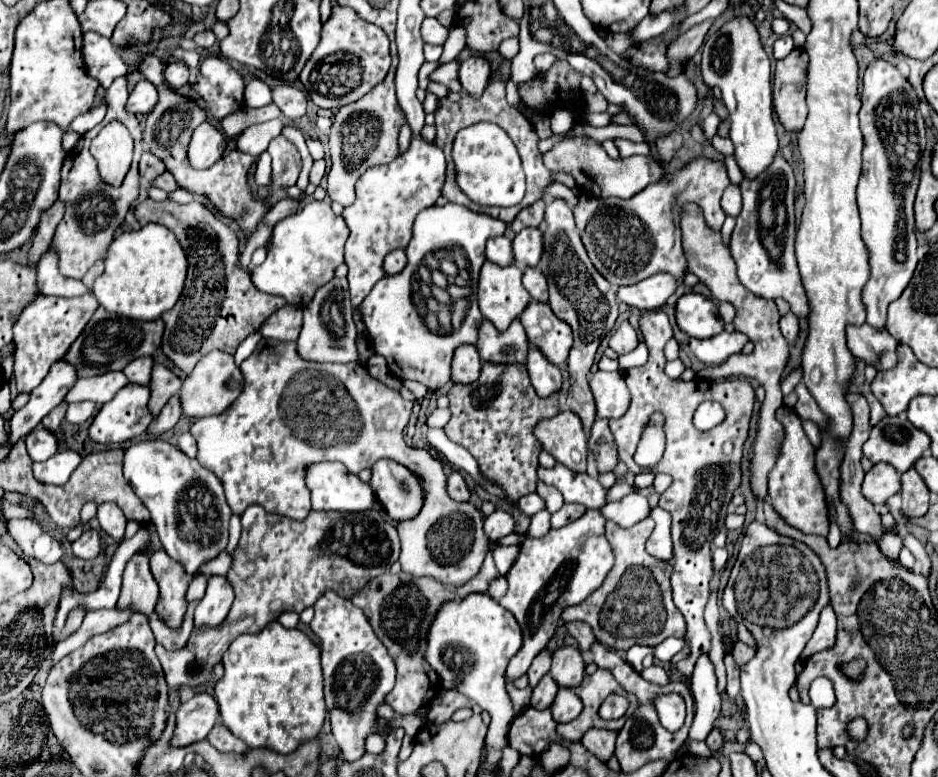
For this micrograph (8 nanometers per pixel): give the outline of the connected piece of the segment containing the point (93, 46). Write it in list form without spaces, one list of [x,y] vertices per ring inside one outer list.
[[[97,32],[83,34],[83,56],[87,74],[95,78],[103,88],[107,88],[115,78],[127,74],[127,64],[115,52],[111,40]]]

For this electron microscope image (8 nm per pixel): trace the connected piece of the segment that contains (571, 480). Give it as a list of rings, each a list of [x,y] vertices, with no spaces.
[[[557,464],[553,470],[545,470],[539,466],[537,474],[545,484],[557,486],[565,502],[577,502],[583,504],[585,508],[595,508],[595,510],[599,510],[605,504],[607,490],[599,484],[595,476],[589,476],[587,472],[579,474],[563,464]]]

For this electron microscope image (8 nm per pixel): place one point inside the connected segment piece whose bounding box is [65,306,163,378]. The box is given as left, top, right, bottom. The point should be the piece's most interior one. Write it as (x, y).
(109, 342)

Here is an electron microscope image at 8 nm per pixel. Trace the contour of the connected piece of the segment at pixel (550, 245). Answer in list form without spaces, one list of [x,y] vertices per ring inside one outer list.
[[[549,200],[547,212],[547,230],[543,234],[545,238],[545,252],[539,260],[539,268],[545,274],[549,282],[549,306],[555,312],[557,318],[565,320],[573,328],[573,348],[569,352],[567,364],[569,364],[569,378],[571,378],[571,388],[567,392],[567,408],[573,410],[585,428],[585,434],[589,436],[591,424],[597,418],[597,408],[595,408],[595,398],[589,388],[587,374],[593,366],[595,352],[605,338],[605,334],[611,332],[615,320],[617,320],[617,300],[611,284],[595,270],[591,264],[579,232],[573,222],[573,212],[563,200]]]

